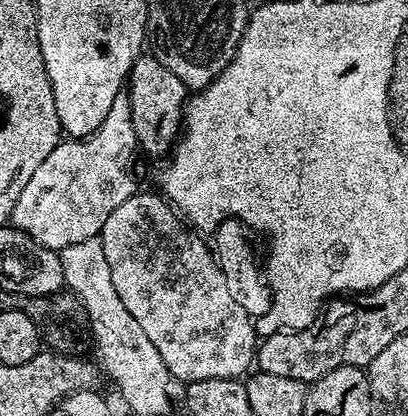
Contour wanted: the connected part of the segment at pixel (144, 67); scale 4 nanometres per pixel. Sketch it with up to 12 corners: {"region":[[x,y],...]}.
{"region":[[157,57],[131,67],[140,152],[164,158],[183,128],[187,90]]}

